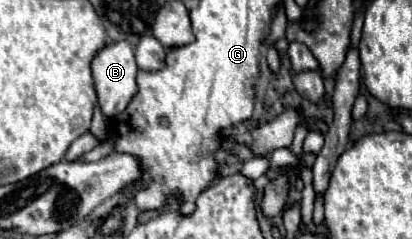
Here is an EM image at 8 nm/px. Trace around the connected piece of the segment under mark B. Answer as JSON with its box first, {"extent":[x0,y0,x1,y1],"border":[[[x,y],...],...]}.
{"extent":[92,41,138,117],"border":[[[126,41],[108,43],[94,57],[94,61],[92,61],[92,77],[94,77],[94,83],[96,83],[98,107],[100,107],[102,115],[116,117],[128,107],[128,103],[132,101],[132,97],[138,91],[138,87],[136,87],[136,73],[138,73],[138,67],[136,67],[136,61],[134,61],[134,49]]]}

